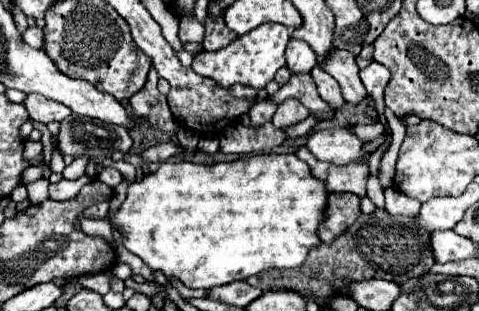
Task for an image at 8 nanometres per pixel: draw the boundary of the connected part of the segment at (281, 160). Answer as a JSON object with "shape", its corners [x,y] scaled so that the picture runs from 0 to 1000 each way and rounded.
{"shape":[[[532,498],[532,505],[503,505],[486,524],[449,524],[449,531],[415,531],[415,524],[336,524],[328,550],[315,563],[303,563],[294,582],[282,582],[269,595],[265,640],[253,653],[253,666],[240,685],[223,691],[223,711],[232,730],[244,730],[253,743],[253,768],[265,807],[294,826],[303,852],[311,852],[319,871],[340,878],[349,897],[374,897],[395,929],[445,929],[453,916],[474,916],[486,904],[511,904],[524,884],[537,884],[553,865],[595,865],[595,859],[624,859],[637,833],[649,794],[666,781],[662,730],[678,691],[678,653],[683,653],[683,608],[678,588],[658,576],[645,550],[645,531],[628,518],[620,498]]]}

